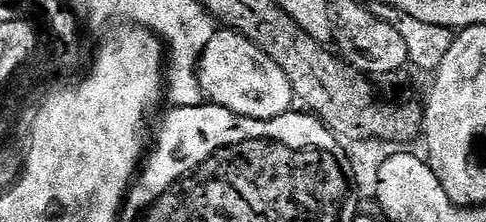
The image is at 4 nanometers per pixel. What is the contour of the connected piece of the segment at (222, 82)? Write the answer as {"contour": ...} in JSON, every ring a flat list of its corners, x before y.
{"contour":[[219,29,208,42,199,60,199,75,205,97,239,116,281,119,296,100,288,75,278,64,256,44,231,29]]}

